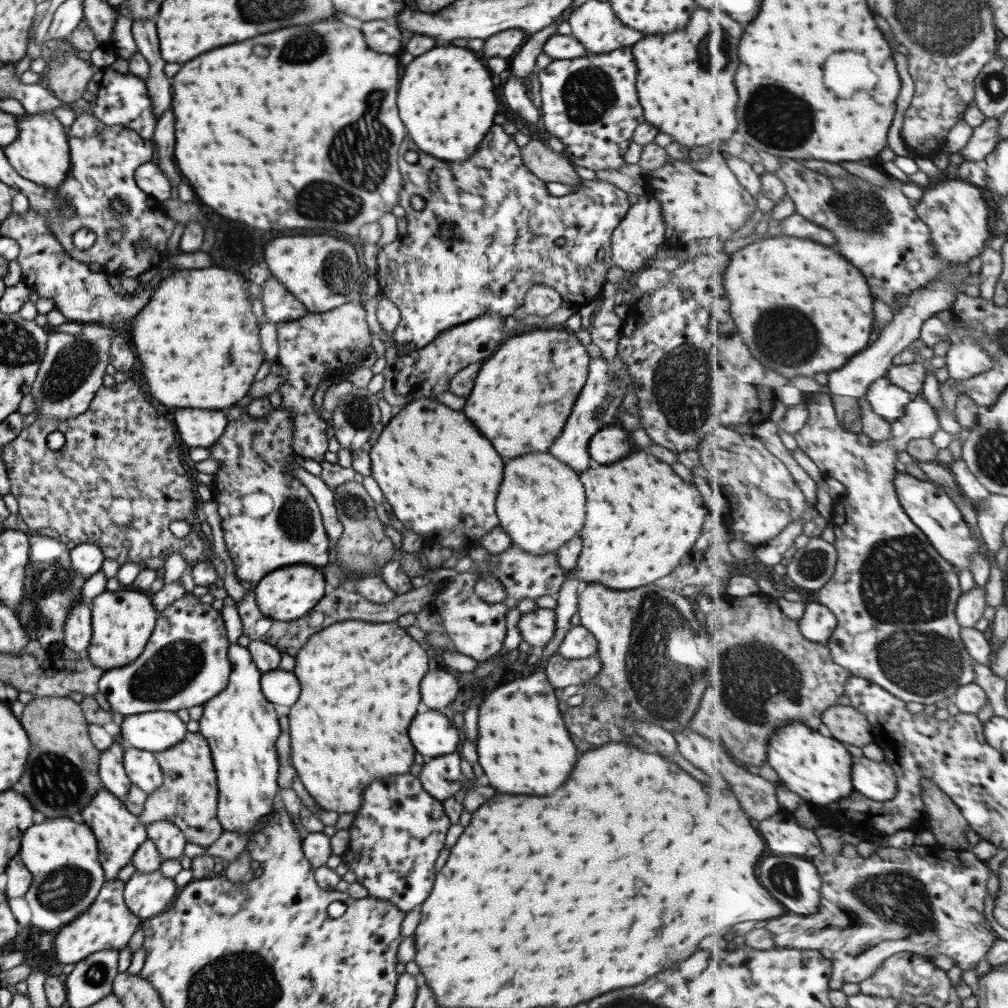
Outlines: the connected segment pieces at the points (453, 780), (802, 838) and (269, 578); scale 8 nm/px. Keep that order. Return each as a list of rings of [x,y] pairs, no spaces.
[[[454,752],[425,759],[417,778],[431,798],[442,802],[460,789],[459,760],[460,755]]]
[[[785,808],[777,816],[771,816],[771,820],[763,820],[759,830],[767,836],[767,846],[772,855],[812,859],[824,852],[817,828],[809,830],[799,826]]]
[[[303,564],[279,568],[275,572],[269,572],[254,584],[253,593],[256,606],[260,613],[276,621],[292,621],[306,615],[323,596],[323,572],[317,572],[315,568]]]

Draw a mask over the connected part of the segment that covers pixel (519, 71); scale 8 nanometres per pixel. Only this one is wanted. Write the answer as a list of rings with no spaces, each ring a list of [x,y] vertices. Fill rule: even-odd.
[[[566,8],[561,14],[549,25],[530,35],[520,46],[518,51],[509,59],[510,77],[525,77],[534,69],[535,59],[542,52],[543,43],[554,35],[557,26],[561,21],[566,20],[572,9]]]

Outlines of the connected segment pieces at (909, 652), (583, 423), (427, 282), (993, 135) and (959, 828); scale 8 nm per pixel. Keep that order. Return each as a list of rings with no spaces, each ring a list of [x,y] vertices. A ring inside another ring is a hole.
[[[828,392],[813,394],[808,409],[810,417],[807,424],[794,435],[797,446],[815,461],[819,469],[823,468],[827,476],[842,483],[846,489],[839,502],[834,503],[836,514],[831,521],[836,536],[834,545],[838,550],[836,573],[814,594],[816,600],[828,606],[838,620],[838,627],[827,643],[831,654],[852,675],[880,684],[906,702],[926,705],[943,698],[954,698],[960,686],[971,684],[976,679],[975,660],[962,639],[963,626],[956,616],[962,595],[959,574],[912,521],[899,500],[894,483],[899,474],[895,470],[895,460],[903,460],[909,442],[931,438],[942,428],[937,410],[925,398],[915,396],[907,414],[892,423],[890,440],[877,442],[863,432],[856,434],[842,428]]]
[[[601,356],[599,358],[590,358],[587,368],[583,388],[581,388],[575,404],[571,408],[571,414],[567,416],[563,432],[549,445],[549,450],[547,450],[555,460],[561,460],[563,464],[573,468],[575,472],[581,472],[581,470],[587,468],[587,462],[589,462],[587,440],[599,428],[605,428],[607,424],[611,424],[611,420],[615,418],[623,397],[632,392],[632,376],[628,373],[625,364],[617,356],[611,362],[603,360]]]
[[[491,126],[491,130],[483,136],[483,140],[477,144],[475,154],[471,154],[464,161],[454,163],[446,160],[437,160],[435,157],[419,152],[415,148],[415,144],[411,144],[411,140],[403,138],[401,146],[399,146],[399,158],[397,158],[397,166],[400,174],[400,189],[397,195],[397,202],[403,208],[406,219],[406,232],[398,234],[391,243],[378,246],[376,255],[375,278],[378,284],[378,292],[385,298],[388,298],[395,308],[399,309],[400,317],[397,327],[393,330],[394,344],[400,347],[407,347],[407,350],[419,350],[427,344],[430,344],[435,336],[438,336],[442,330],[447,330],[461,324],[466,324],[468,320],[474,319],[476,316],[485,313],[497,313],[501,318],[511,316],[513,311],[521,305],[521,301],[527,292],[527,289],[534,284],[544,284],[550,286],[559,294],[563,303],[573,303],[575,306],[582,306],[591,301],[599,301],[601,298],[601,288],[605,281],[605,273],[612,267],[612,254],[610,245],[610,236],[613,229],[619,224],[623,215],[628,211],[632,203],[632,197],[628,193],[623,192],[620,188],[609,184],[608,182],[593,179],[586,180],[580,185],[577,191],[567,193],[562,196],[552,196],[547,191],[545,183],[533,176],[532,172],[522,163],[520,157],[520,148],[515,145],[512,135],[505,134],[501,130],[501,126]],[[405,150],[417,153],[417,161],[415,163],[406,163],[403,159]],[[411,196],[421,196],[425,205],[419,210],[413,210],[409,205],[408,198]],[[446,224],[453,225],[453,236],[451,238],[441,238],[439,236],[440,226]],[[557,238],[563,238],[565,242],[558,247],[555,245]]]
[[[987,118],[982,126],[974,130],[968,145],[961,151],[964,160],[983,163],[1002,140],[999,128],[997,118]]]
[[[929,779],[922,782],[922,797],[937,843],[954,851],[972,850],[964,834],[969,822],[955,801]]]

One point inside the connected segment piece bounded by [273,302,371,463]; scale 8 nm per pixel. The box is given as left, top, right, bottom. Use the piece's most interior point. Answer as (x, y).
(321, 345)

